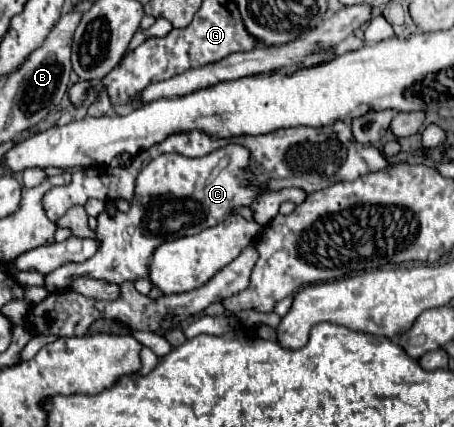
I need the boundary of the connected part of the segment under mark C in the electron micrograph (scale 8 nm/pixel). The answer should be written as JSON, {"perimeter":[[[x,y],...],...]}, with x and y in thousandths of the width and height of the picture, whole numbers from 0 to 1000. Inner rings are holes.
{"perimeter":[[[504,337],[447,370],[355,361],[302,412],[284,496],[236,501],[236,492],[227,492],[214,506],[214,595],[183,618],[130,623],[99,646],[99,674],[108,684],[121,684],[121,674],[143,679],[156,656],[178,646],[240,665],[328,656],[328,609],[337,600],[337,581],[372,562],[425,553],[491,520],[513,492],[557,478],[579,445],[584,431],[566,431],[566,422],[548,412],[548,356],[540,356],[526,337]]]}

